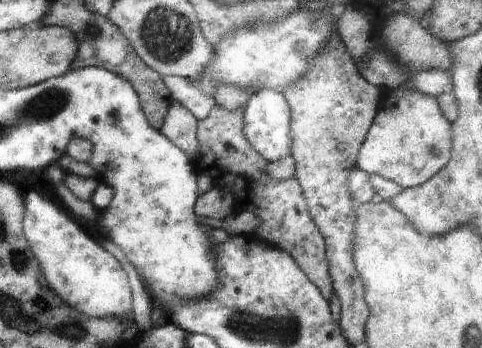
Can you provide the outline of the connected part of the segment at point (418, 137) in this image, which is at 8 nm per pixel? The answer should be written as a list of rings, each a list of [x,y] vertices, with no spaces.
[[[400,87],[383,90],[382,96],[379,98],[381,106],[375,114],[373,124],[369,127],[365,142],[359,150],[357,167],[369,175],[378,174],[387,180],[393,180],[401,188],[411,188],[411,186],[419,186],[427,182],[451,158],[451,122],[447,122],[443,118],[441,110],[433,98],[423,96],[421,92],[415,94],[413,90],[401,90]]]

